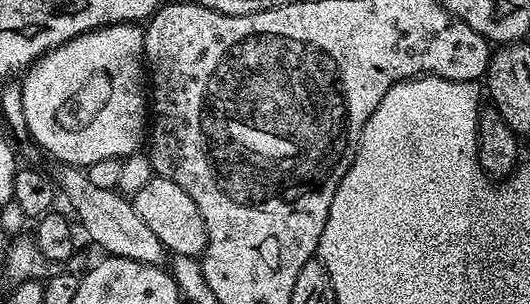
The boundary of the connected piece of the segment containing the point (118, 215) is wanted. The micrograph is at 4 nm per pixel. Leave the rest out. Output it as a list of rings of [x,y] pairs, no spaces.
[[[58,164],[56,172],[52,174],[55,185],[62,193],[63,199],[68,200],[71,208],[76,212],[74,213],[75,219],[79,227],[83,228],[85,234],[98,246],[104,249],[107,255],[118,256],[124,258],[132,258],[133,261],[144,262],[145,264],[159,265],[166,256],[166,251],[159,238],[152,232],[144,220],[140,218],[135,212],[133,203],[127,198],[120,195],[115,189],[110,190],[106,188],[99,188],[93,185],[88,178],[87,171],[77,168],[71,164]]]

